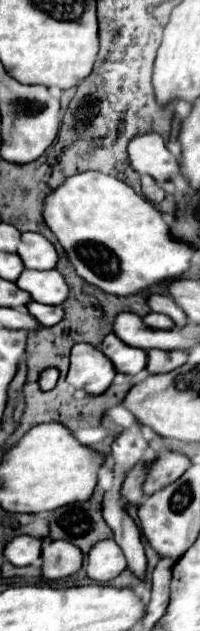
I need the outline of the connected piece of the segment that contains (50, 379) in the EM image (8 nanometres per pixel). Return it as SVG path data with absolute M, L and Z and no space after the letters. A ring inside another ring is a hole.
M49 367L49 369L41 371L41 375L39 375L39 389L41 389L41 391L53 389L55 383L57 383L57 379L59 379L59 371L57 371L57 369Z

